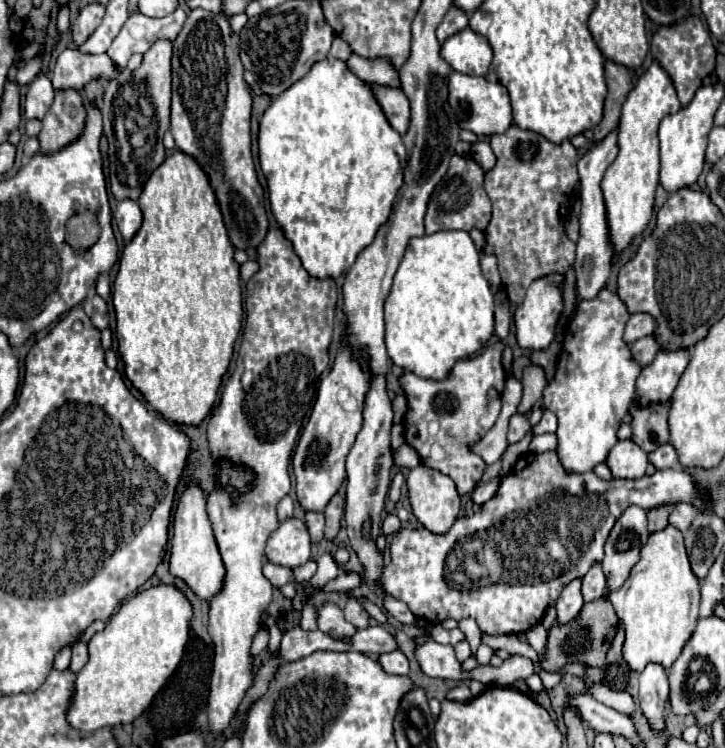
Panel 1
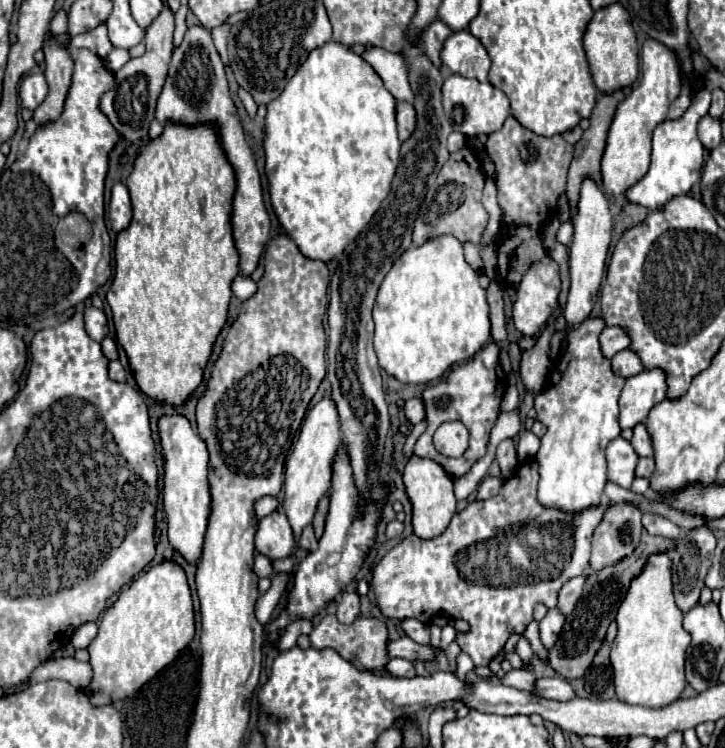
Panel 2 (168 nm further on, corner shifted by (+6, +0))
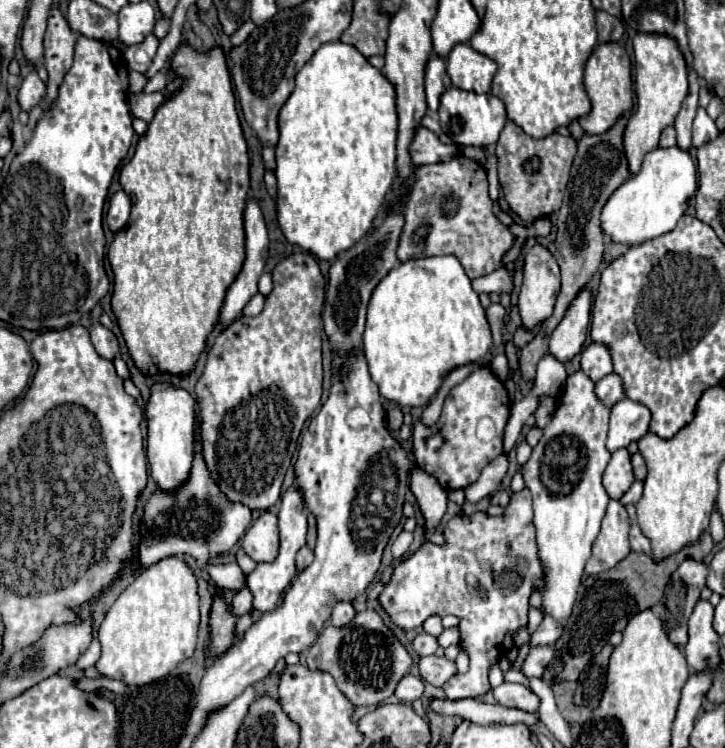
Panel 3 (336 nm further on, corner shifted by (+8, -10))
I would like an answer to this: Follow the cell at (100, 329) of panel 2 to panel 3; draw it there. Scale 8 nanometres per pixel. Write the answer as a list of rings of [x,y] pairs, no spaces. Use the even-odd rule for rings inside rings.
[[[93,325],[91,327],[91,341],[95,351],[105,357],[105,359],[115,359],[119,353],[119,341],[117,337],[103,325]]]

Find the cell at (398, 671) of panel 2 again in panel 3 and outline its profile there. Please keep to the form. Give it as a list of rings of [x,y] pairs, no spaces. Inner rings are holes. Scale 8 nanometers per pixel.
[[[405,675],[405,677],[401,679],[401,683],[397,685],[395,695],[397,695],[397,699],[411,703],[411,701],[421,699],[421,697],[423,697],[423,691],[425,691],[425,685],[423,685],[423,681],[421,681],[419,677]]]

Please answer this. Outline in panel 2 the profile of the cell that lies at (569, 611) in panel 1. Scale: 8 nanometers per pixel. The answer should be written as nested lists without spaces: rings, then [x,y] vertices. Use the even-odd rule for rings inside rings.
[[[555,607],[555,609],[549,609],[547,615],[543,617],[543,621],[539,623],[539,631],[541,631],[541,641],[547,649],[553,647],[553,643],[557,641],[557,635],[561,631],[565,623],[565,615]]]

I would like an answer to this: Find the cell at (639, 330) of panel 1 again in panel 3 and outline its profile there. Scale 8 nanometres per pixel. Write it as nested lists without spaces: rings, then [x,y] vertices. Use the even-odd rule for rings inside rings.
[[[591,343],[583,353],[581,353],[581,371],[585,371],[585,375],[589,375],[589,379],[599,381],[605,375],[609,375],[613,371],[611,365],[611,357],[605,345],[599,343]]]

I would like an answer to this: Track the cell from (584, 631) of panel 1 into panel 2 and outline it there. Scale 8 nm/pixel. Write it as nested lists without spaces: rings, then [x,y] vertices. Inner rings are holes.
[[[643,529],[641,543],[633,551],[633,555],[625,557],[617,565],[605,567],[605,569],[595,571],[595,573],[591,573],[587,577],[583,597],[579,599],[579,603],[575,605],[575,609],[567,615],[567,627],[565,627],[567,633],[563,633],[559,637],[559,641],[549,649],[549,661],[551,661],[551,667],[557,673],[561,673],[569,681],[585,675],[585,671],[589,669],[595,653],[599,651],[599,647],[601,647],[601,643],[605,639],[605,633],[607,633],[609,623],[615,619],[617,607],[619,607],[619,603],[623,599],[623,591],[627,591],[627,587],[629,587],[629,581],[643,569],[643,565],[645,565],[645,561],[647,561],[647,557],[651,553],[667,551],[671,545],[673,545],[671,539],[655,537],[655,535],[647,533],[647,529]]]

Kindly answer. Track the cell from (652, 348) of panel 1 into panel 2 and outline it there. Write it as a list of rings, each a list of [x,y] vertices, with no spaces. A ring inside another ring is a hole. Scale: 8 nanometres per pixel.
[[[623,349],[619,351],[613,359],[611,359],[611,365],[613,365],[613,371],[621,377],[633,377],[637,373],[641,373],[645,367],[643,367],[643,361],[639,359],[639,355],[633,351],[633,349]]]

